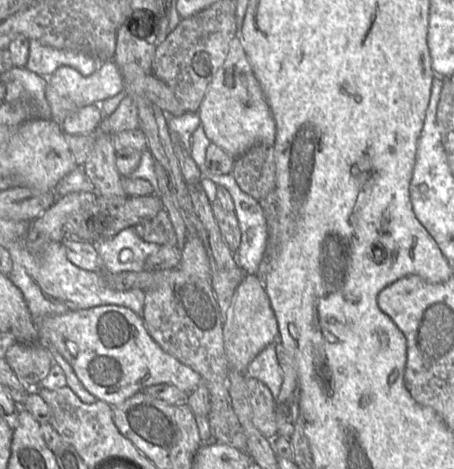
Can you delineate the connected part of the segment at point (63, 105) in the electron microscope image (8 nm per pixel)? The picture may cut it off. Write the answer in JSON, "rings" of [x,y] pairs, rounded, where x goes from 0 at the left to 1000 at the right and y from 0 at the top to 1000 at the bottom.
{"rings":[[[251,126],[222,132],[198,162],[185,162],[161,143],[141,139],[104,166],[99,205],[112,230],[112,256],[132,267],[152,241],[192,224],[220,222],[275,190],[271,164]]]}

